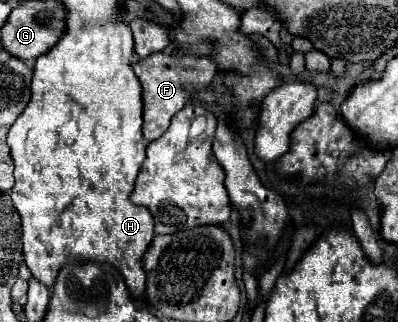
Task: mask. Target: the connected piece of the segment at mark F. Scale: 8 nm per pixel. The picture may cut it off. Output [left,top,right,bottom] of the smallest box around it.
[132,54,216,140]

